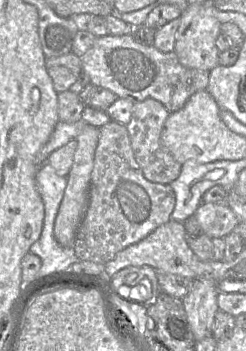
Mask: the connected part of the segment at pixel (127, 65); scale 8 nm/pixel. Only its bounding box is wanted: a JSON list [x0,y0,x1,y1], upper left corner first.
[81,34,210,113]

